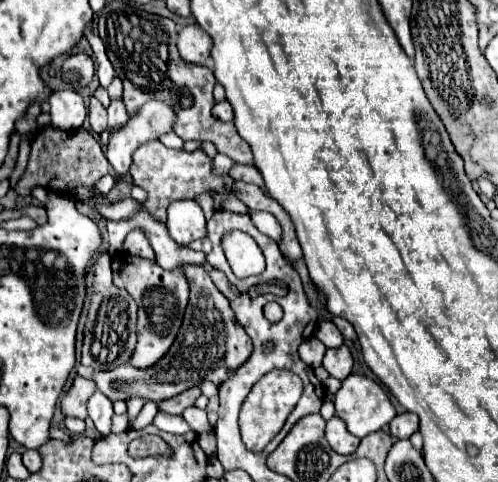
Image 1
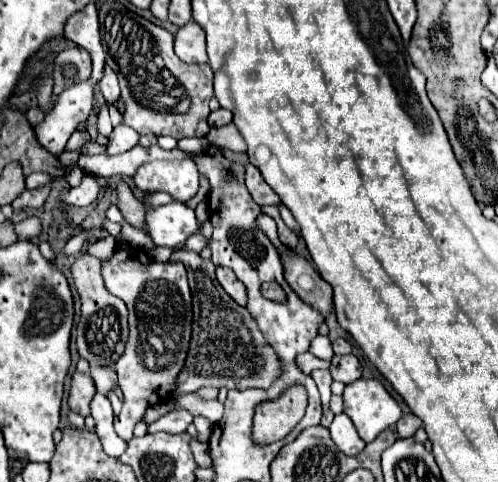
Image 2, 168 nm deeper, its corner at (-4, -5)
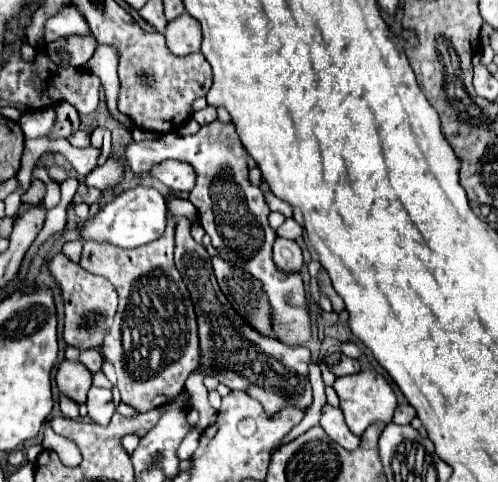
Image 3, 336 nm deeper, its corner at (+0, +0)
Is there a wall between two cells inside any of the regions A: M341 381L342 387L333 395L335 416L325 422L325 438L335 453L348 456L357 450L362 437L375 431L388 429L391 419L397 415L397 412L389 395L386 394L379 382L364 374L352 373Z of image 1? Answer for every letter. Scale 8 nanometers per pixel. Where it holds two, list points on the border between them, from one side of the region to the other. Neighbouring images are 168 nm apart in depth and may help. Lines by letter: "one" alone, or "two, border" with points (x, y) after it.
A: two, border (335, 416), (355, 436), (360, 438)

